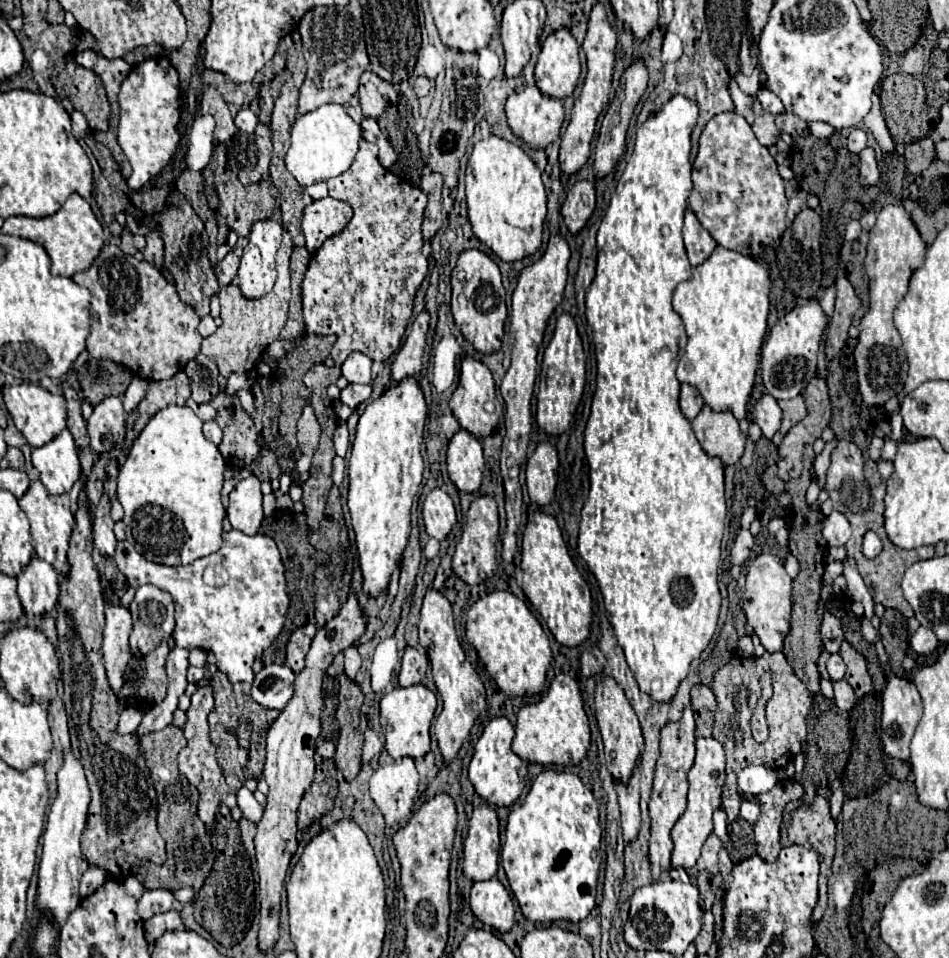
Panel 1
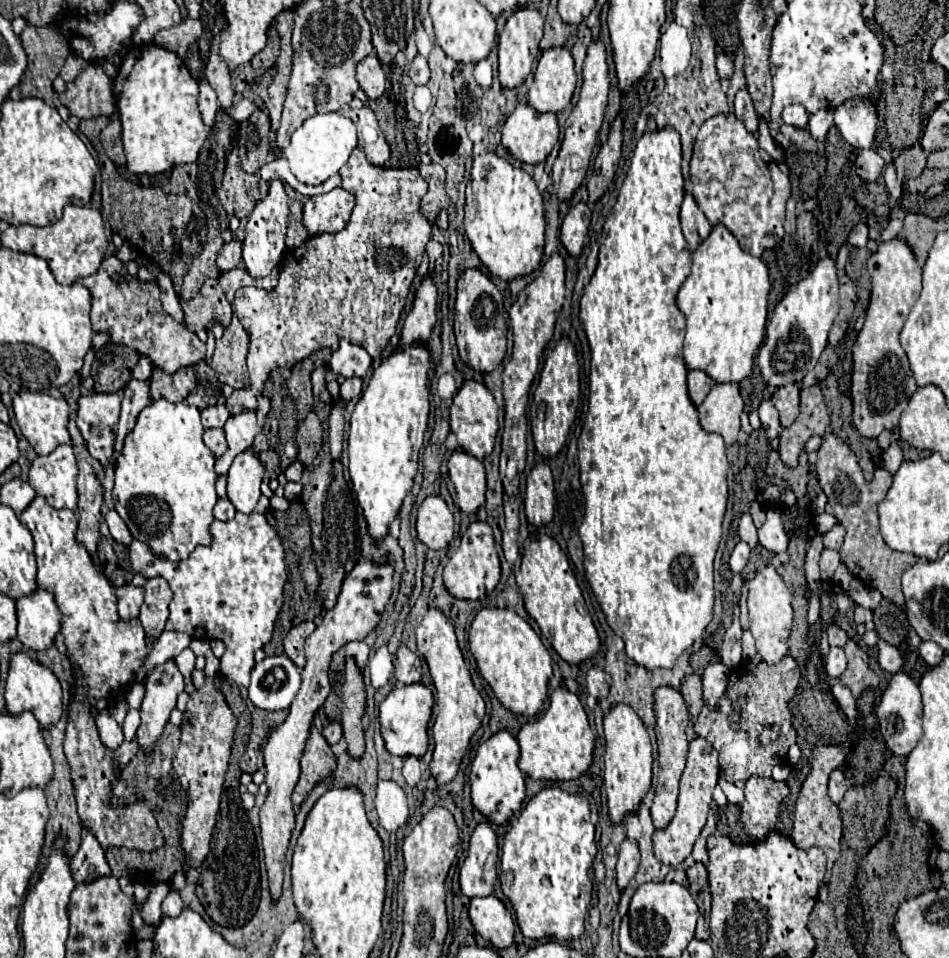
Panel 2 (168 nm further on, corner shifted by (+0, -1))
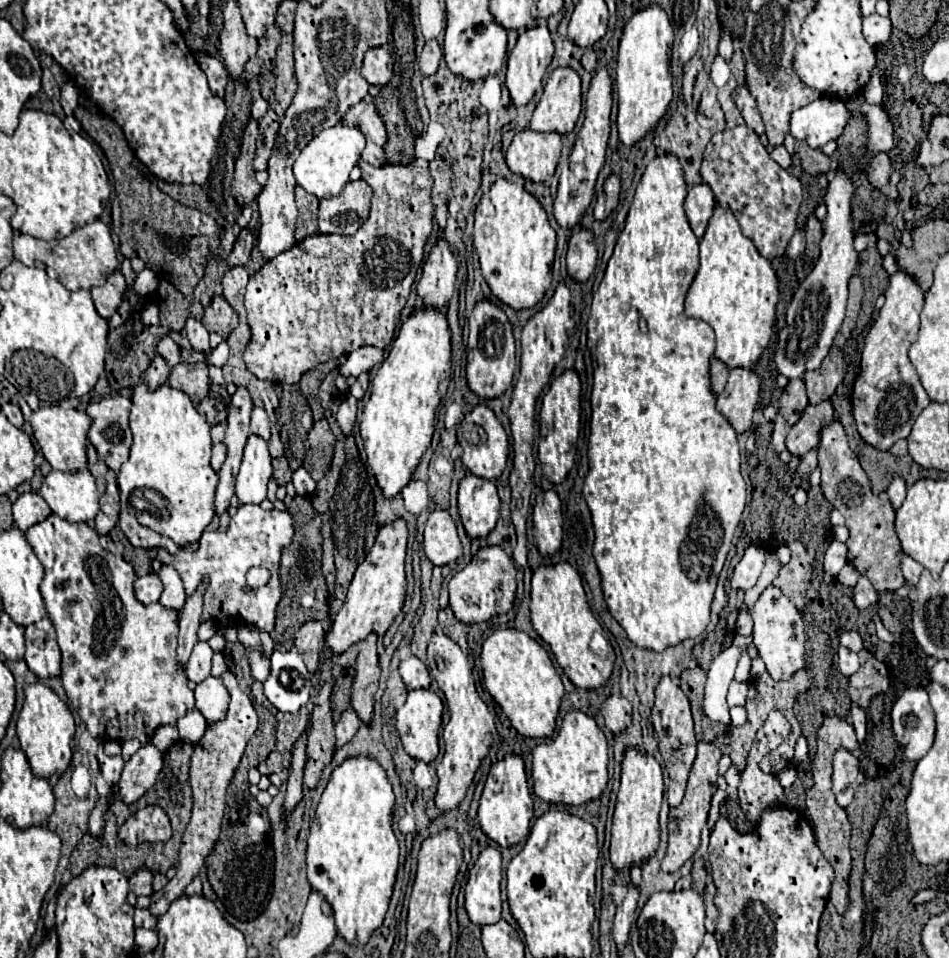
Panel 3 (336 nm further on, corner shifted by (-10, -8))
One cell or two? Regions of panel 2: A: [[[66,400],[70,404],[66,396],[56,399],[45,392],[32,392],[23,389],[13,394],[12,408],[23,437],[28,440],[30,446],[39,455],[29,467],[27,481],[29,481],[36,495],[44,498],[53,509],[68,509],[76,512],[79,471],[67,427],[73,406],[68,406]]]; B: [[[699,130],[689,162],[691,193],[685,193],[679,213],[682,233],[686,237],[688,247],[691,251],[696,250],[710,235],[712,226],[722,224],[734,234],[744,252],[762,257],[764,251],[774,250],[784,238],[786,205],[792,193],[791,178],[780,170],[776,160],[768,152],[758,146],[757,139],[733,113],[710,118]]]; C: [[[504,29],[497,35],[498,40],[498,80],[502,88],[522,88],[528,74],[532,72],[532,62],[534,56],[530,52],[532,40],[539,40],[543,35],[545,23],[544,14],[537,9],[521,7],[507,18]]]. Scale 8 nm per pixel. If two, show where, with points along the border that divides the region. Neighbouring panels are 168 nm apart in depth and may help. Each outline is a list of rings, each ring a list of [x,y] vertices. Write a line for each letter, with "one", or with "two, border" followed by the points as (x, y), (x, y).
A: two, border (70, 443), (62, 443), (46, 455), (39, 456)
B: two, border (691, 192), (705, 218), (712, 225)
C: one

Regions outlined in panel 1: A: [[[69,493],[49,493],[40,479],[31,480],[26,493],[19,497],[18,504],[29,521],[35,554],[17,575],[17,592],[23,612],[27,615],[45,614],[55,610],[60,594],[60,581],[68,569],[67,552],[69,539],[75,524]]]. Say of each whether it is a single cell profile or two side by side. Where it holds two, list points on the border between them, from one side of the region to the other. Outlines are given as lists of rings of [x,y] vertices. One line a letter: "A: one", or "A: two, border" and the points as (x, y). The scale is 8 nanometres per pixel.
A: two, border (34, 554), (43, 558), (61, 577)

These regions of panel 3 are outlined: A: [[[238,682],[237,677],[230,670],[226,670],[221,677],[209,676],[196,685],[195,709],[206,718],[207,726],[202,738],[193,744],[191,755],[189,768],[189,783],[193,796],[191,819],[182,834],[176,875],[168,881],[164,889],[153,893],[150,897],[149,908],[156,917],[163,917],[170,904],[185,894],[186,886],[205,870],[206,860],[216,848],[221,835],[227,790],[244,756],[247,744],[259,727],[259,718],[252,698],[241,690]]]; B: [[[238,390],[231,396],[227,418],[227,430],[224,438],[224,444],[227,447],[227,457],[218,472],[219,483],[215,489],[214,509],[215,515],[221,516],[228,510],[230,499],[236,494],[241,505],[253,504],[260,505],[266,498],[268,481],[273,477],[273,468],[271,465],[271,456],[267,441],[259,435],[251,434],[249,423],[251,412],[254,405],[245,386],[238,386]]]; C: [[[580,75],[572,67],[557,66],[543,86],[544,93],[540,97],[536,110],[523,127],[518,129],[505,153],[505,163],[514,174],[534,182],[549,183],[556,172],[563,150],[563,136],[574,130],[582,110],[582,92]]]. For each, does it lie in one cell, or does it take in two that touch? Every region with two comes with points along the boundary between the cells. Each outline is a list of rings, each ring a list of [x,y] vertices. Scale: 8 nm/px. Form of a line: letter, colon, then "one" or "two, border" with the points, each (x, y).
A: two, border (219, 677), (229, 697), (227, 709), (221, 720), (207, 723)
B: two, border (251, 434), (246, 439), (241, 462), (235, 476), (235, 493)
C: two, border (524, 126), (539, 131), (554, 130), (563, 135)

